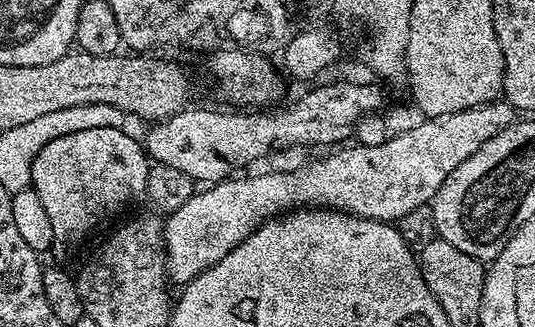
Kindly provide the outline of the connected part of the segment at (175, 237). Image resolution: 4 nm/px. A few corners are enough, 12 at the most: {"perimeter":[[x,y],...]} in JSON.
{"perimeter":[[425,118],[294,172],[229,177],[163,220],[190,282],[301,205],[395,224],[513,122]]}

